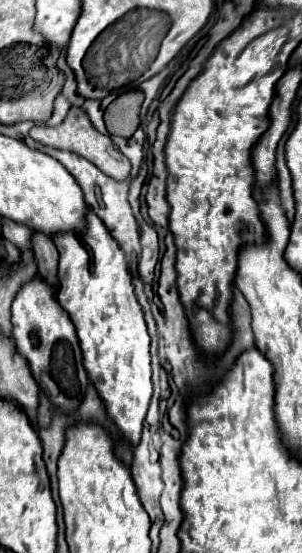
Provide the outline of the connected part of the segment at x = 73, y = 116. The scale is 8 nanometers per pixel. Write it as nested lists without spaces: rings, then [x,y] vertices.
[[[70,107],[66,119],[56,125],[56,127],[46,127],[46,125],[36,125],[30,129],[30,137],[42,145],[48,147],[56,147],[56,149],[66,149],[66,151],[74,151],[80,157],[86,157],[88,161],[92,161],[102,173],[108,173],[108,177],[112,179],[128,179],[130,175],[130,161],[118,151],[118,147],[112,143],[110,135],[102,135],[100,131],[96,131],[96,127],[90,123],[88,115],[84,109],[80,107]]]

